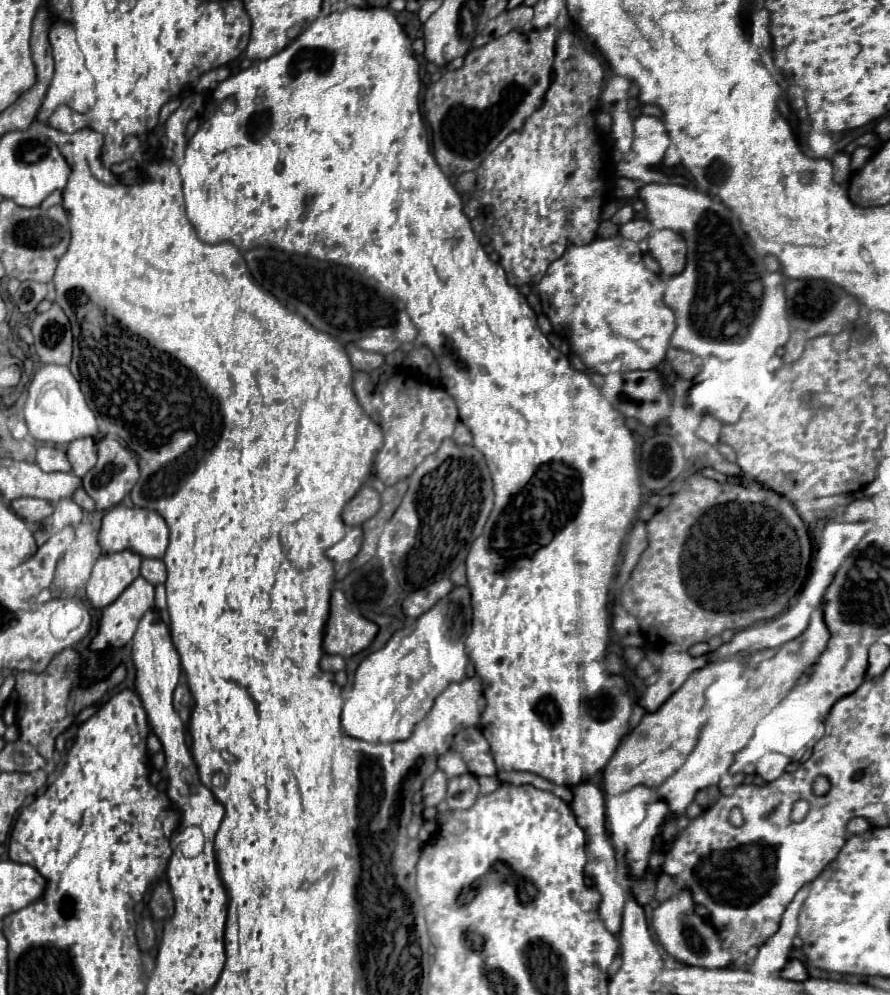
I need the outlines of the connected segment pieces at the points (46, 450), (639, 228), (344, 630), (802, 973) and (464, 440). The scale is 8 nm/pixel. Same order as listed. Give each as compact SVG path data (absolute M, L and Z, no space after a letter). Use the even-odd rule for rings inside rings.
M40 445L36 451L36 465L50 473L50 471L70 471L70 463L66 459L66 451L56 445Z
M632 219L624 225L620 225L620 235L624 235L626 239L644 241L650 233L652 233L652 225L646 219Z
M342 591L332 593L330 619L326 623L324 651L328 655L352 657L364 651L376 637L378 625L368 621L360 609L346 601Z
M790 959L790 961L784 965L784 969L780 971L780 975L782 975L784 979L808 979L808 973L806 973L804 963L798 961L798 959Z
M458 423L458 425L456 425L456 431L454 431L454 435L452 435L452 441L458 443L458 445L470 445L470 443L472 443L472 433L470 433L470 429L464 427L462 423Z

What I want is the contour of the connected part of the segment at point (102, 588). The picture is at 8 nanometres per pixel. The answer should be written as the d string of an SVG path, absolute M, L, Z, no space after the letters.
M122 551L98 559L92 577L86 585L86 597L94 609L104 609L114 603L120 593L140 575L142 557L132 551Z

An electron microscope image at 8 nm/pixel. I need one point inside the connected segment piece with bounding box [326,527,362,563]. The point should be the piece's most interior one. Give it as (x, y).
(347, 548)

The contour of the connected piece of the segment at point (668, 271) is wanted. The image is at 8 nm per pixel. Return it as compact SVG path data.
M654 231L648 237L648 251L662 265L664 275L678 275L686 267L686 243L674 231Z

